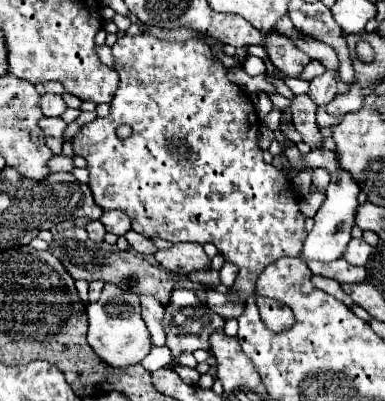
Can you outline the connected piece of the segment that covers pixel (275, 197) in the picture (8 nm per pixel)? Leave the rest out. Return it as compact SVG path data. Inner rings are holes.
M126 34L112 46L112 56L114 70L120 74L120 86L110 102L110 114L82 126L76 138L72 138L74 154L86 160L94 202L104 212L126 212L132 230L142 236L164 238L174 244L214 244L228 262L240 268L232 288L238 298L246 300L254 294L258 274L278 258L300 256L302 240L306 240L296 190L282 170L262 160L258 146L260 120L250 96L228 80L224 64L214 58L210 46L200 38L186 42L156 40L152 50L148 50L148 34ZM122 124L132 128L132 134L124 140L116 134Z

